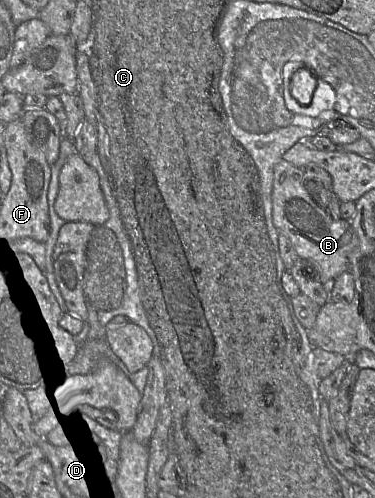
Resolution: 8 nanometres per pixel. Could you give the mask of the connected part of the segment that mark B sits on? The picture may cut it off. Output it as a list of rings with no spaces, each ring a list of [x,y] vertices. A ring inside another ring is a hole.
[[[281,160],[274,167],[272,190],[272,216],[278,232],[286,234],[300,258],[310,259],[318,266],[318,272],[305,265],[314,281],[324,285],[349,269],[349,254],[358,244],[358,237],[351,222],[332,218],[309,195],[304,185],[303,168]]]

